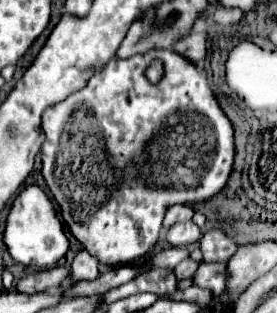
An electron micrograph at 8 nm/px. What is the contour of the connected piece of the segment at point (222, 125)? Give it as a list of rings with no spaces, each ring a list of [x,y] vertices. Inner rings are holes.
[[[172,49],[168,51],[150,51],[146,55],[134,55],[130,59],[110,59],[110,63],[104,67],[104,71],[100,71],[98,75],[94,75],[88,85],[78,91],[68,95],[64,101],[60,101],[58,105],[52,105],[50,109],[46,109],[44,119],[42,119],[42,129],[46,133],[46,141],[42,145],[42,175],[46,179],[46,185],[52,193],[52,197],[56,199],[62,219],[68,225],[70,233],[80,241],[80,245],[92,255],[96,257],[100,263],[104,265],[122,265],[122,263],[132,263],[140,257],[144,257],[146,253],[150,253],[158,241],[158,233],[162,227],[162,219],[168,207],[176,205],[176,203],[194,203],[194,201],[204,201],[210,199],[212,195],[220,193],[222,187],[228,181],[228,175],[232,171],[232,161],[234,161],[234,143],[232,143],[232,123],[226,119],[226,115],[222,113],[210,85],[206,79],[204,71],[198,71],[188,59],[176,55]],[[160,59],[164,63],[164,75],[158,83],[150,83],[146,79],[146,69],[152,61]]]

